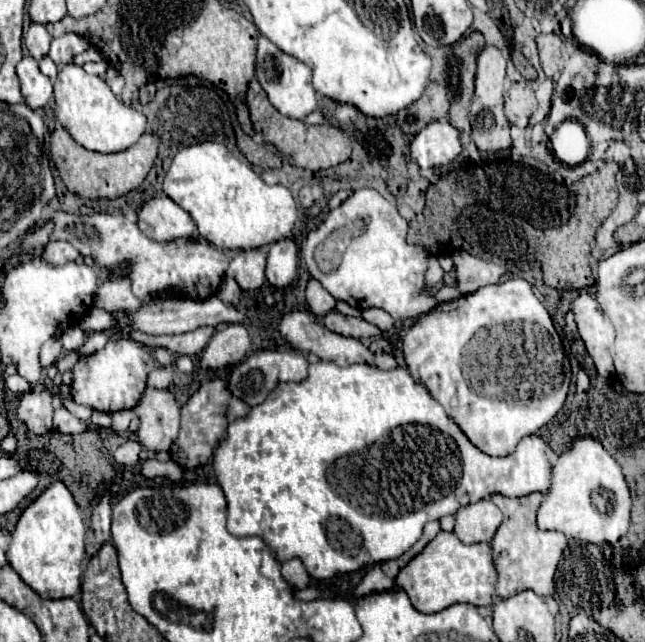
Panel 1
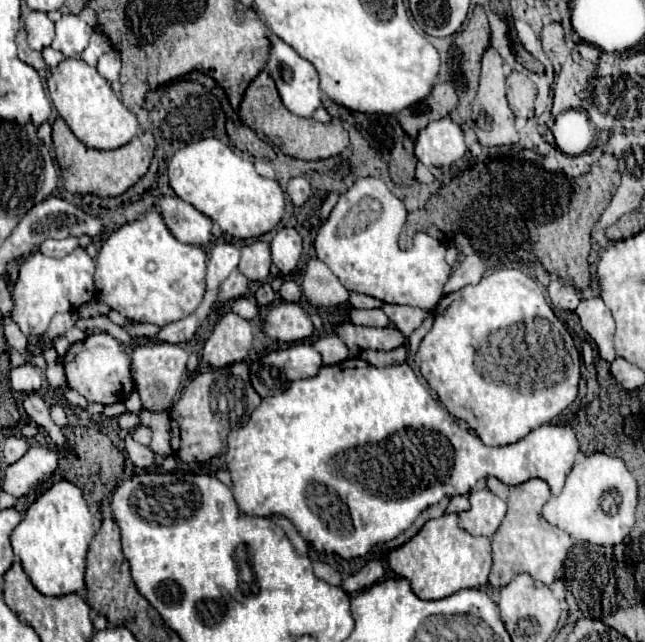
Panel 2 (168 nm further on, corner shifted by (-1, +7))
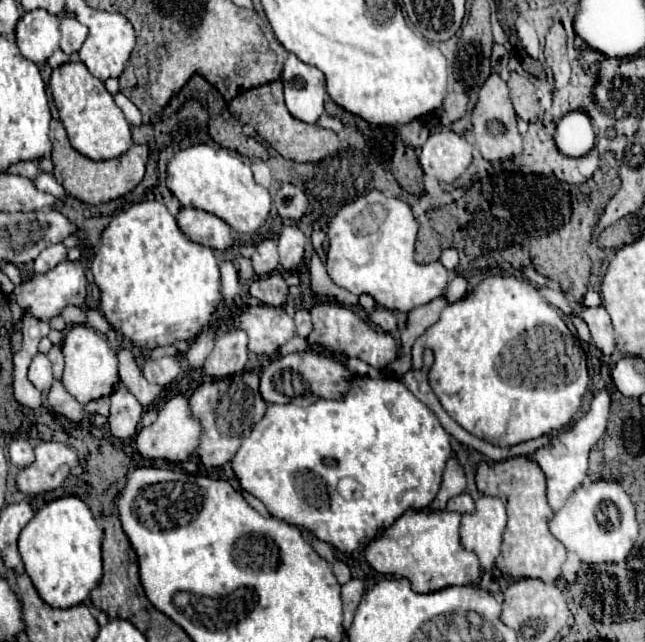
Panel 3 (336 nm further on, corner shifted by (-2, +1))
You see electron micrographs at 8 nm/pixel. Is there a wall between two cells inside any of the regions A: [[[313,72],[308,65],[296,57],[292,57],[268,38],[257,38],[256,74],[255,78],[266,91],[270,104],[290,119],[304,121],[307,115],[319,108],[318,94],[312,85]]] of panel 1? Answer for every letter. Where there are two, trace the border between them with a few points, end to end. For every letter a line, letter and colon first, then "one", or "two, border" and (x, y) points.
A: one

